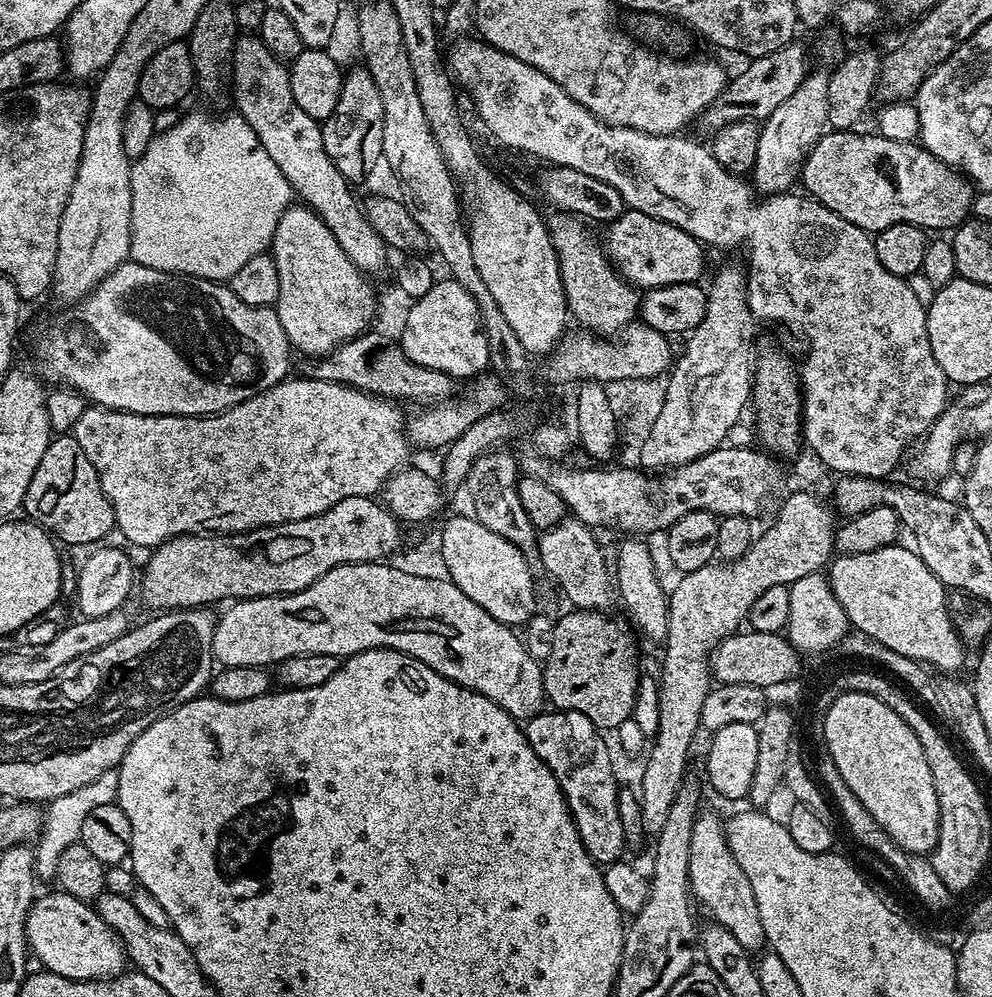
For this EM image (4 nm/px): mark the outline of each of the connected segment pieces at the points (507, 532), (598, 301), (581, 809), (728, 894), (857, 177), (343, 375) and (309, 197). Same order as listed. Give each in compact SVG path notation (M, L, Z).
M494 450L475 459L470 473L471 479L478 480L476 486L476 509L474 514L480 524L506 538L532 562L538 556L538 530L530 522L522 502L518 499L516 482L518 479L518 462L504 450Z
M563 210L551 214L553 216L549 215L546 223L558 258L564 297L571 319L575 323L577 320L581 329L595 332L598 336L615 337L637 319L641 301L637 289L616 271L615 264L608 259L605 245L601 241L599 244L592 237L592 232L588 229L591 227L583 219Z
M545 710L533 716L523 725L524 737L530 742L534 754L546 762L546 766L554 774L558 786L564 795L564 801L576 823L576 829L580 835L580 841L584 843L584 849L592 855L592 859L601 866L617 863L620 856L626 852L623 838L621 819L618 816L618 783L616 784L616 772L612 769L612 752L608 744L603 740L601 729L586 718L586 714L577 712L561 712L559 710Z
M701 811L694 822L694 834L690 838L688 887L695 903L699 907L701 904L712 915L709 917L715 923L730 930L730 934L734 934L734 938L742 942L746 951L756 954L765 947L762 918L758 914L758 902L754 902L750 878L742 874L742 866L738 866L730 850L725 821L719 820L712 812Z
M828 130L820 137L800 170L803 191L822 206L834 210L846 222L854 222L862 231L875 234L895 224L913 224L925 230L948 228L955 230L969 219L972 211L974 185L963 172L943 164L919 143L898 142L879 134L867 136L861 130Z
M369 330L355 336L354 339L338 345L334 351L319 357L315 362L308 362L304 368L305 377L334 382L335 384L349 384L359 392L368 392L372 396L387 398L393 402L400 400L414 400L429 405L453 395L453 377L442 374L442 370L430 370L426 366L418 366L406 358L399 343L380 332Z
M244 34L237 39L236 48L232 51L232 59L230 61L230 84L233 84L234 90L236 92L236 104L238 106L237 111L239 115L243 117L245 121L254 130L255 136L258 138L260 144L265 147L266 152L269 154L270 158L273 158L274 162L277 163L278 168L282 170L282 174L287 178L292 186L293 193L301 200L307 207L312 208L313 211L317 212L319 217L322 218L326 226L329 226L330 232L334 234L334 238L337 239L339 246L345 251L346 256L354 262L357 269L369 277L375 278L375 276L384 275L387 270L389 273L390 264L388 268L388 247L381 236L377 233L372 226L369 225L368 220L364 216L364 211L361 208L358 200L352 196L350 192L350 182L342 178L342 174L339 173L338 168L335 163L330 159L329 155L326 154L325 148L322 146L322 134L321 134L321 123L314 120L310 114L306 113L294 100L293 92L290 90L290 78L288 77L289 69L286 67L285 61L274 58L274 54L270 54L270 50L266 50L264 43L260 41L259 35L256 34Z

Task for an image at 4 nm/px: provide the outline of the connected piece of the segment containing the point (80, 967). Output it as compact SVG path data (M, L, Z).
M53 890L49 896L37 895L28 911L24 927L28 935L31 955L39 960L47 971L71 980L102 980L118 976L129 963L124 942L117 932L97 914L87 900L79 900L70 894Z

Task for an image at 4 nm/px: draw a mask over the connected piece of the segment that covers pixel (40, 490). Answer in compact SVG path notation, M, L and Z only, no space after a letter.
M70 434L57 435L46 446L46 454L42 454L42 462L38 462L34 478L30 478L30 490L26 490L22 508L27 519L39 524L57 541L65 540L68 544L95 545L116 527L114 510L102 490L102 482L90 458L86 458L82 446Z

